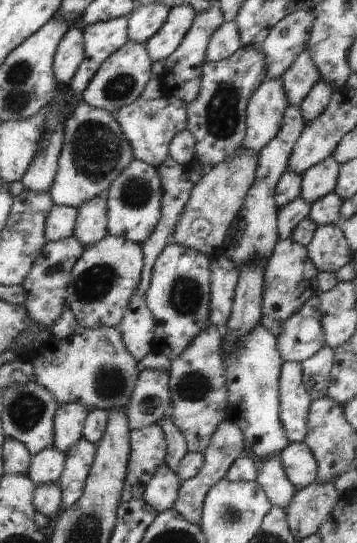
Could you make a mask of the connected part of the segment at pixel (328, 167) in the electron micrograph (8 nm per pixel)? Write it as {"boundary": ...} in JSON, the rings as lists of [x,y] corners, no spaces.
{"boundary":[[[331,156],[325,159],[325,161],[321,161],[321,163],[318,163],[317,165],[311,167],[311,169],[305,171],[301,177],[301,199],[312,204],[320,197],[325,197],[325,195],[333,193],[335,191],[335,186],[337,185],[339,166],[340,163],[335,159],[335,157]]]}

